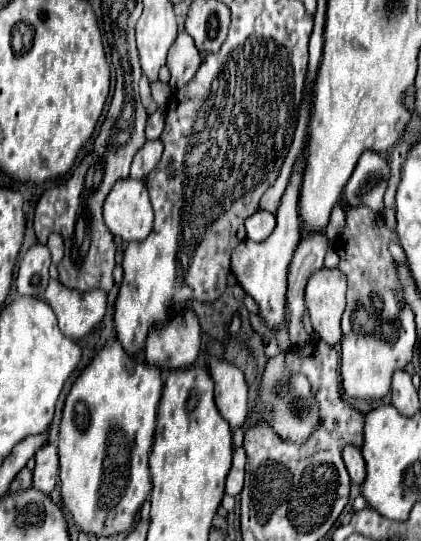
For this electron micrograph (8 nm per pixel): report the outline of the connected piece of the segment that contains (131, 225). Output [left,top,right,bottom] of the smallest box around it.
[103,178,153,242]

